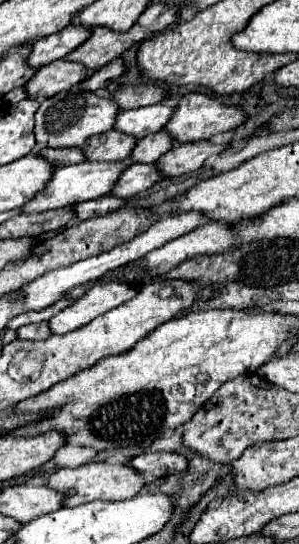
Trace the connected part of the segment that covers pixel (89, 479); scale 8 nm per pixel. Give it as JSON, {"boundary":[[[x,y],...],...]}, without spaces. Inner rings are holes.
{"boundary":[[[86,463],[80,465],[76,469],[56,469],[50,475],[48,487],[60,491],[60,493],[68,493],[70,489],[76,489],[76,495],[68,497],[64,505],[74,507],[74,505],[84,505],[88,501],[96,501],[96,499],[110,499],[110,501],[122,501],[122,499],[130,499],[136,497],[144,487],[146,487],[146,479],[142,477],[142,473],[138,473],[136,469],[132,469],[130,465],[110,465],[110,463]]]}

